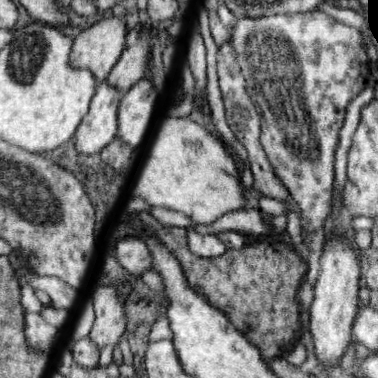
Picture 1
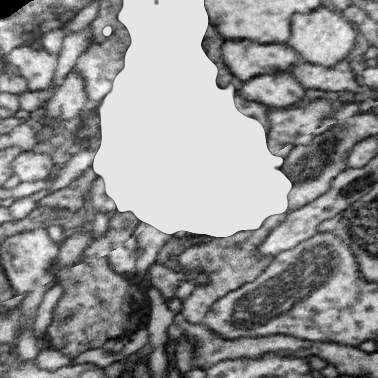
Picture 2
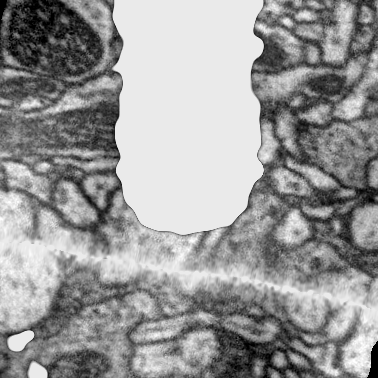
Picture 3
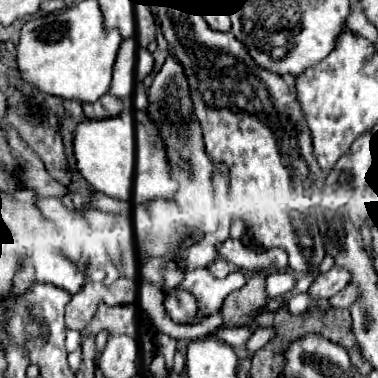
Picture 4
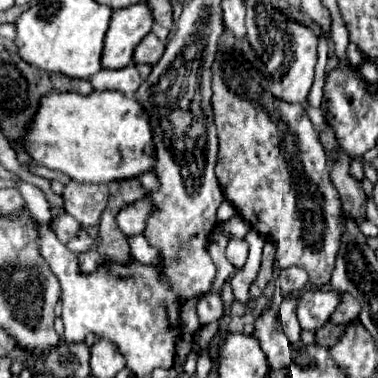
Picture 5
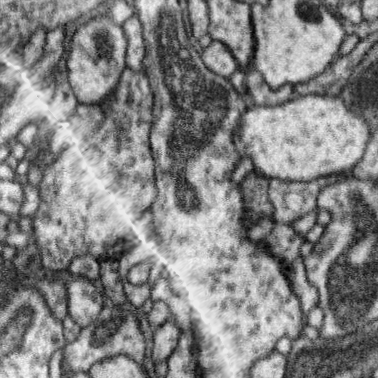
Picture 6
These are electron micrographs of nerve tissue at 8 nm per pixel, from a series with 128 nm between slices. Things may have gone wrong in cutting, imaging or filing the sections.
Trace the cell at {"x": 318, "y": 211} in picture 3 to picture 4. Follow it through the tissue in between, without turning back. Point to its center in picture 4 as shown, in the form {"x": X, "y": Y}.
{"x": 236, "y": 337}

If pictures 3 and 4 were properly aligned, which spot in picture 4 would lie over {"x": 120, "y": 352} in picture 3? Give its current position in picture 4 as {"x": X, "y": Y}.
{"x": 39, "y": 191}

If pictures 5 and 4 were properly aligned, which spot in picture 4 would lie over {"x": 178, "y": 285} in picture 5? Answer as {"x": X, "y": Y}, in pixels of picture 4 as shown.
{"x": 161, "y": 299}

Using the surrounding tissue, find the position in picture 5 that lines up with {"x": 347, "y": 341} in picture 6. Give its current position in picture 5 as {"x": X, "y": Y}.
{"x": 25, "y": 332}

